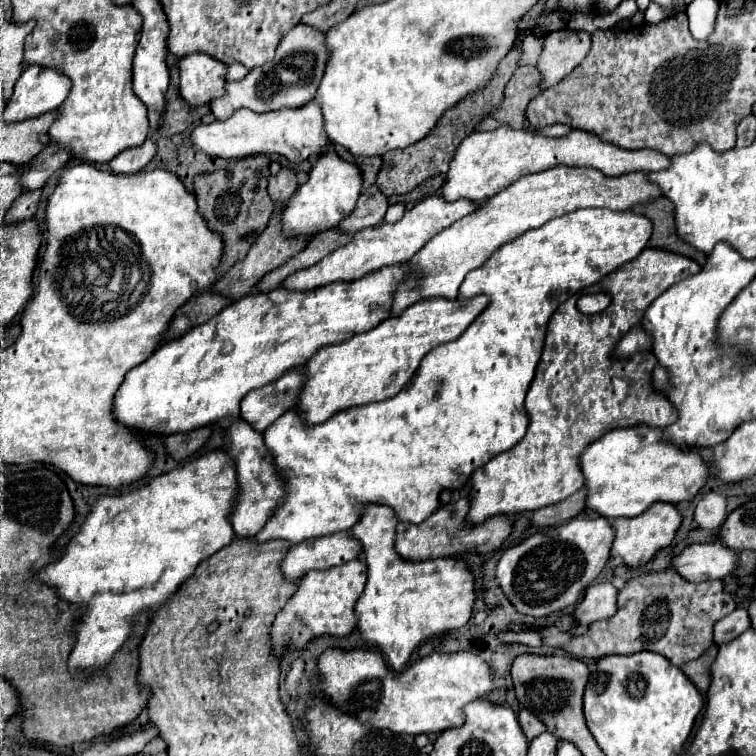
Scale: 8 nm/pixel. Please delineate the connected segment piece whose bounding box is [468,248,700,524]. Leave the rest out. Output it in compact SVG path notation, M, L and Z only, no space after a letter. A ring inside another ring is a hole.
M646 248L636 260L624 264L620 270L616 270L614 274L606 276L604 278L604 292L608 292L612 296L612 302L610 306L604 310L604 312L598 312L598 314L582 314L576 306L576 300L582 296L582 294L592 294L596 290L600 290L600 286L592 286L580 294L574 294L572 298L568 298L556 312L554 316L550 318L548 322L548 332L546 332L546 342L544 342L544 352L542 352L542 358L540 358L540 364L536 368L536 376L530 384L530 390L528 390L528 396L526 396L526 410L528 410L528 416L530 416L530 426L528 426L528 432L526 436L514 446L510 448L508 452L502 452L498 454L496 458L492 458L486 466L482 466L480 470L476 470L472 474L472 506L470 506L470 512L468 512L468 522L484 522L486 518L494 516L494 514L508 514L508 516L514 516L518 512L528 512L528 510L538 510L538 508L544 508L544 506L550 506L550 504L556 504L560 500L564 500L566 496L578 492L582 486L584 486L584 476L580 474L580 454L586 450L586 446L592 444L592 440L604 436L606 432L610 430L616 430L616 428L628 428L628 426L640 426L640 424L648 424L648 426L662 426L666 428L668 424L672 424L678 414L676 414L676 408L672 406L672 402L668 398L660 398L660 394L652 394L652 386L648 386L648 374L652 372L652 366L656 366L656 356L654 352L652 354L636 354L636 358L628 358L628 362L612 362L612 350L616 350L616 342L620 342L620 338L624 338L624 334L628 334L628 330L632 330L632 326L636 326L636 322L642 320L644 316L644 310L648 308L648 304L654 302L656 296L660 296L664 290L668 290L668 286L692 276L692 274L698 274L700 272L700 266L692 260L692 258L686 258L682 254L674 254L674 252L668 252L668 250L660 250L660 248Z

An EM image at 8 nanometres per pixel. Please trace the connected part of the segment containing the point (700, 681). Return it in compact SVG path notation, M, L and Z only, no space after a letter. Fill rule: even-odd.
M716 646L706 650L706 654L702 654L700 658L680 666L680 670L694 682L694 686L700 692L706 692L710 686L710 664L714 662L714 658L716 658Z

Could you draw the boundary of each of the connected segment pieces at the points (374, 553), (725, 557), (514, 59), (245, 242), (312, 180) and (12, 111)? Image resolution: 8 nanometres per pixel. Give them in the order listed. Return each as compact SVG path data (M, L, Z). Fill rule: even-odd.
M368 506L352 534L362 542L368 566L368 582L356 604L358 630L370 646L384 652L390 668L400 672L422 640L462 628L470 620L476 592L474 574L460 558L410 562L398 556L394 548L396 524L392 508Z
M714 542L714 544L692 544L680 554L672 556L670 568L684 574L690 582L702 582L712 578L724 578L736 568L736 552Z
M514 48L500 64L496 70L496 76L492 78L490 86L484 90L478 90L470 96L466 96L460 106L450 108L444 118L440 118L438 126L432 130L432 134L428 134L426 138L422 138L420 142L402 148L402 150L390 150L382 156L382 170L378 174L376 186L382 190L384 196L392 196L392 194L408 194L412 192L418 184L422 184L424 180L438 176L438 174L446 174L448 166L450 166L450 158L456 152L456 146L460 146L460 142L464 140L464 136L476 132L476 122L480 122L480 118L484 118L484 114L488 114L488 110L492 110L492 106L496 106L496 102L500 102L500 98L504 98L504 86L508 84L508 80L512 78L512 74L516 72L516 68L520 66L520 48Z
M248 156L214 172L198 174L194 178L194 194L198 198L198 210L206 218L208 226L222 234L226 244L222 262L218 266L220 274L226 274L236 262L240 262L248 254L250 246L268 224L268 218L274 210L274 202L266 192L268 176L270 176L268 166L270 166L268 156ZM256 176L258 176L258 186L256 186Z
M332 148L318 158L314 168L310 170L308 182L298 186L296 194L290 198L284 210L284 234L286 236L312 236L324 230L336 228L340 220L344 220L354 208L356 200L362 192L362 172L356 164L338 156Z
M26 66L2 118L6 122L20 122L58 110L70 88L72 82L68 82L66 74L42 66Z

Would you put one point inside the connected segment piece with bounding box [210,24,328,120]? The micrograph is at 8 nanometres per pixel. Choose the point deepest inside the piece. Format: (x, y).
(291, 79)

